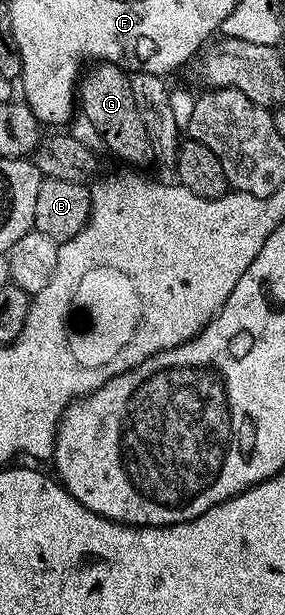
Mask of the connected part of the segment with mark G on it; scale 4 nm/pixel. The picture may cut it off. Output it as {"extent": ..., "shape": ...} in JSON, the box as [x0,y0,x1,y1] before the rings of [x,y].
{"extent":[78,62,153,163],"shape":[[[102,62],[89,66],[78,87],[78,107],[82,114],[94,121],[98,133],[102,133],[104,147],[112,150],[122,162],[144,163],[153,158],[146,124],[134,101],[130,75],[123,67]]]}

